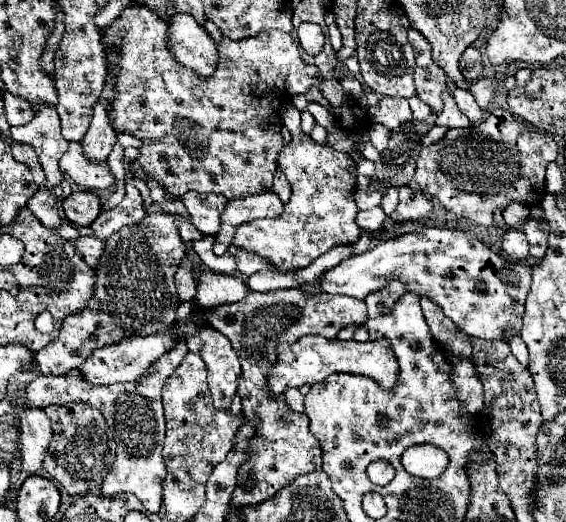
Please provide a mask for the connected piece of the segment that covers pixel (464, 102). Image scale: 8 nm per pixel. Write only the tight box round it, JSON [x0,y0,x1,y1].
[453,87,483,123]

